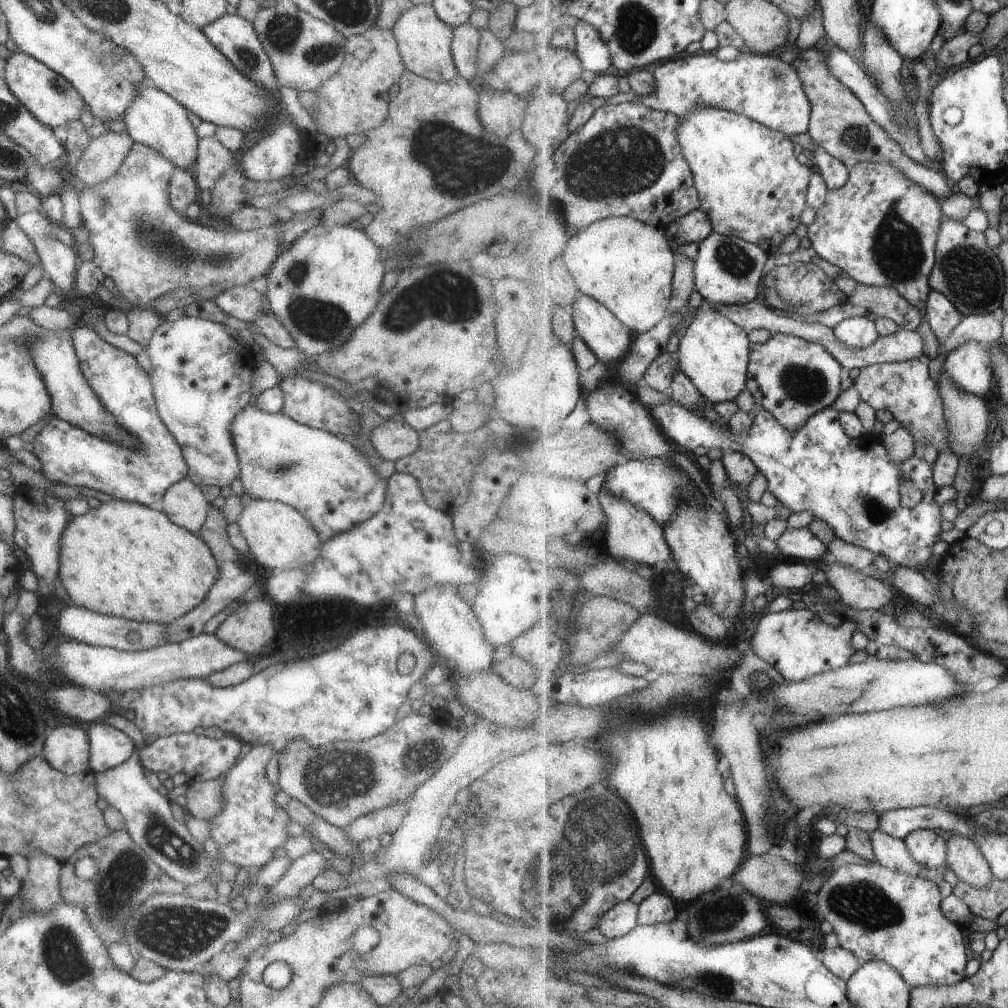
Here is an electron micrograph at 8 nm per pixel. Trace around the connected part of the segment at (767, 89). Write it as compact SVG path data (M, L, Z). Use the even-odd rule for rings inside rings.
M744 48L736 60L723 61L715 58L713 53L693 53L651 68L656 78L655 92L641 96L638 102L655 110L686 119L703 107L725 109L784 132L789 137L807 133L810 129L812 104L805 92L801 72L795 64L781 62L777 54L762 55Z

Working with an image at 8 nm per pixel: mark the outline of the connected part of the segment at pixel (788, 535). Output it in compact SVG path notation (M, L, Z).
M808 527L802 529L787 529L781 538L775 542L778 550L789 558L796 558L807 563L815 559L827 558L827 545L823 544Z

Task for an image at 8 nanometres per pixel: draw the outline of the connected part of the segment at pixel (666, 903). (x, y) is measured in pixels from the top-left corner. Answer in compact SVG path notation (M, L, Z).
M660 889L641 901L638 907L639 925L667 924L677 919L679 914L671 896Z

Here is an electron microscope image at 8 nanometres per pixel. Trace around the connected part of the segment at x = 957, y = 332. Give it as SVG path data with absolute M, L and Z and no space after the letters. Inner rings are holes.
M995 314L969 315L964 317L961 324L953 331L949 340L939 344L938 354L942 358L949 351L966 343L969 339L977 339L979 342L992 345L993 342L1003 340L1002 320L995 318Z

